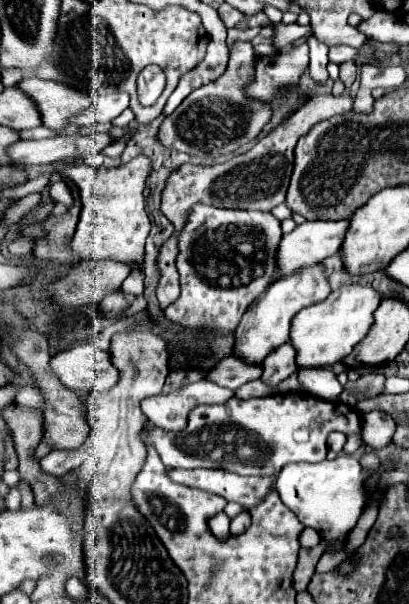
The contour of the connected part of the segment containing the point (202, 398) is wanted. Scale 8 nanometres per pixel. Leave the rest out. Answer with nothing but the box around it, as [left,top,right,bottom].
[142,380,234,430]

